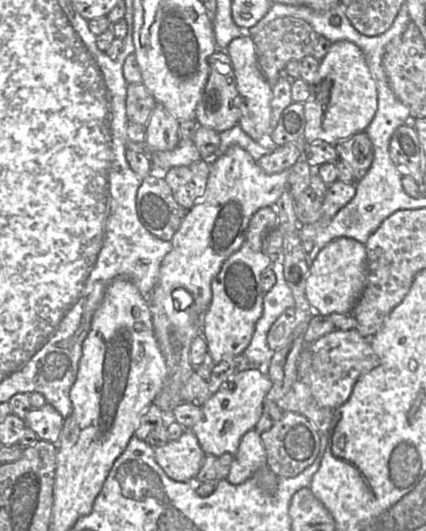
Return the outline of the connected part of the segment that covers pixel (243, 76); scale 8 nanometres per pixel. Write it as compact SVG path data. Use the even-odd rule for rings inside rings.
M249 36L236 38L229 43L225 52L232 62L237 90L244 100L244 110L238 126L253 140L267 141L271 133L269 124L273 91L258 65L254 41Z

